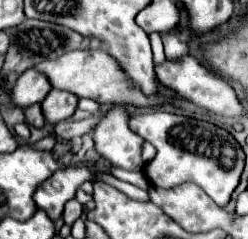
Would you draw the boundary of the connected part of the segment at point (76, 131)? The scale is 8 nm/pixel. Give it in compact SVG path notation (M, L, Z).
M98 116L86 118L86 120L82 120L82 122L64 120L64 122L60 122L60 124L56 124L56 126L54 126L54 134L56 134L58 138L70 140L70 138L74 138L74 136L82 136L82 134L90 132L90 130L92 130L92 126L96 126L96 122L98 122Z

